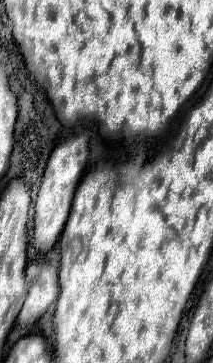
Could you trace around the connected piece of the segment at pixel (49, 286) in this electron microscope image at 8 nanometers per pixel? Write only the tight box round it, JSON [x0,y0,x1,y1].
[17,263,59,327]

